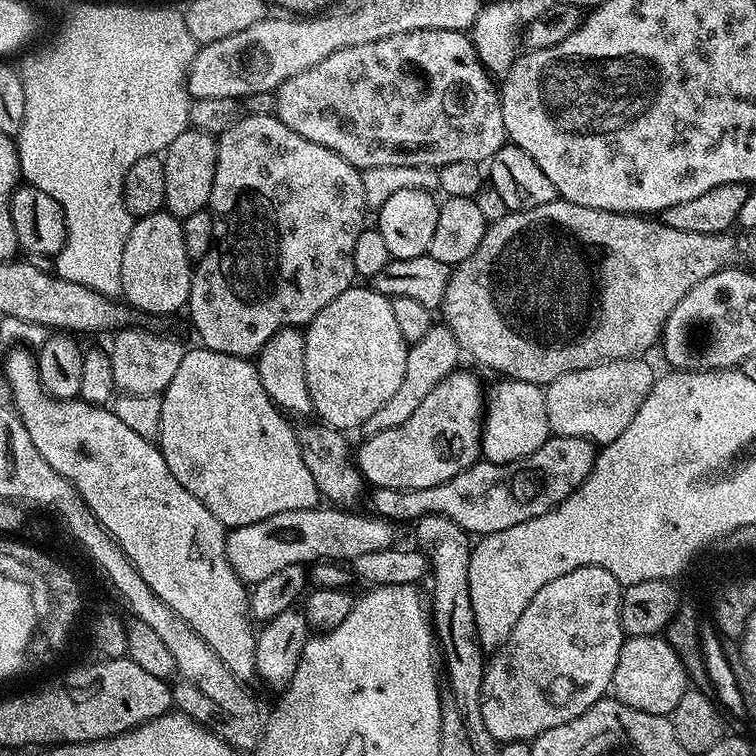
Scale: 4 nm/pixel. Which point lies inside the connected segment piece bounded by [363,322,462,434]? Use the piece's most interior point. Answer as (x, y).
(430, 360)

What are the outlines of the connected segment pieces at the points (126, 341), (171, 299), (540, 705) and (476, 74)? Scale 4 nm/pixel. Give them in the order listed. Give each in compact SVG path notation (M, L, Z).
M141 326L126 327L111 337L110 355L114 366L114 382L121 393L131 396L160 396L170 378L178 370L186 348L172 336L159 336Z
M161 210L139 217L133 223L130 234L126 238L126 250L122 250L122 286L120 290L123 299L136 308L140 314L149 312L152 316L164 316L167 312L178 311L179 308L181 311L188 302L193 271L194 260L188 254L181 217L174 216L167 210Z
M591 564L572 570L570 573L562 574L562 578L554 578L554 582L546 582L546 586L542 586L542 590L538 590L538 594L534 594L534 598L530 598L530 606L526 606L526 610L522 610L522 618L518 618L518 622L509 634L508 640L500 645L498 651L493 655L497 655L493 660L491 657L484 673L484 681L480 687L482 718L486 722L486 730L490 730L490 734L497 742L531 741L539 736L541 732L550 730L554 726L562 726L562 722L570 722L574 718L578 718L578 714L582 714L590 706L594 706L594 702L605 699L606 693L612 686L614 666L618 666L618 654L622 650L626 639L624 628L620 625L621 595L622 586L614 578L614 574L610 574L610 570Z
M423 28L413 32L402 34L390 34L390 38L382 38L378 42L365 42L362 46L346 46L346 50L338 50L322 62L310 66L302 74L294 74L281 84L276 96L275 115L286 122L295 132L310 138L312 142L326 145L342 154L344 158L358 169L377 168L378 166L414 166L415 168L435 168L437 170L450 162L462 162L463 160L475 160L477 162L491 161L492 156L504 143L506 143L506 131L502 118L502 106L500 94L484 63L478 58L476 48L471 39L464 32L454 30L438 30L437 28Z

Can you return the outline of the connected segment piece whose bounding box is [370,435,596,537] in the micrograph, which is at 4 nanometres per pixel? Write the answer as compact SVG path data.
M553 435L525 459L510 464L479 460L436 487L403 490L375 487L370 500L371 509L394 522L414 522L424 515L442 514L469 534L489 536L498 530L510 530L510 526L541 516L560 504L587 478L593 468L595 453L595 445L589 440Z

